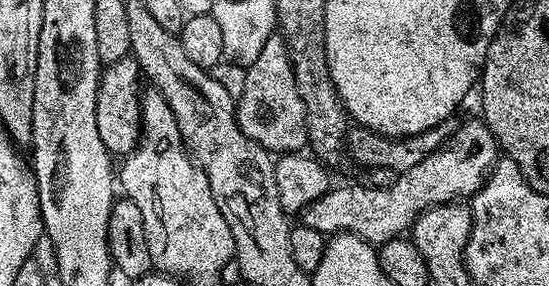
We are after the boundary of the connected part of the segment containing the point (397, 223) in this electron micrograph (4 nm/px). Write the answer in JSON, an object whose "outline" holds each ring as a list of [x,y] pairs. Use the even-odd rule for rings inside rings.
{"outline":[[[482,120],[456,125],[453,133],[439,149],[434,150],[421,164],[415,164],[392,187],[378,190],[368,184],[339,186],[329,189],[303,209],[302,225],[317,228],[325,235],[356,234],[378,248],[389,240],[406,235],[417,216],[430,206],[444,206],[450,202],[470,200],[475,197],[495,167],[501,151],[493,132]]]}

